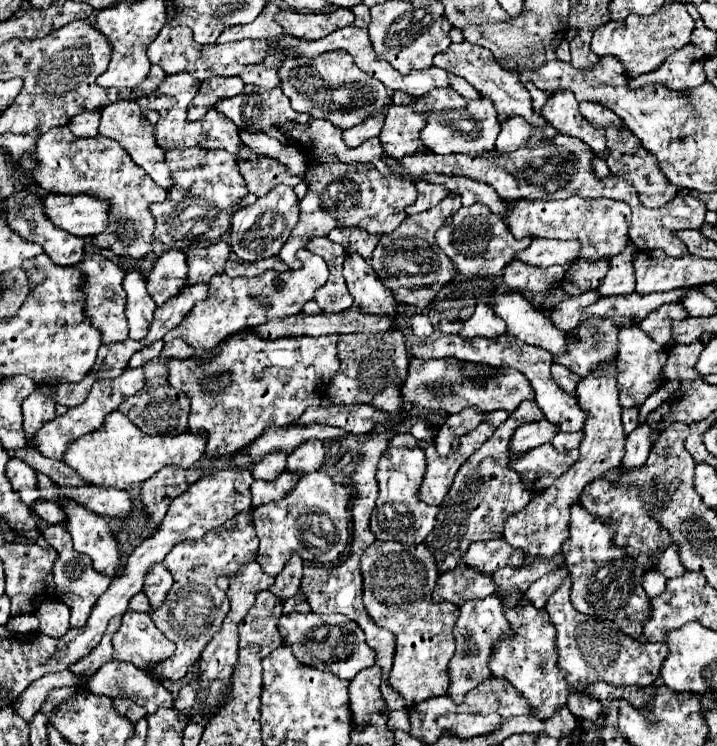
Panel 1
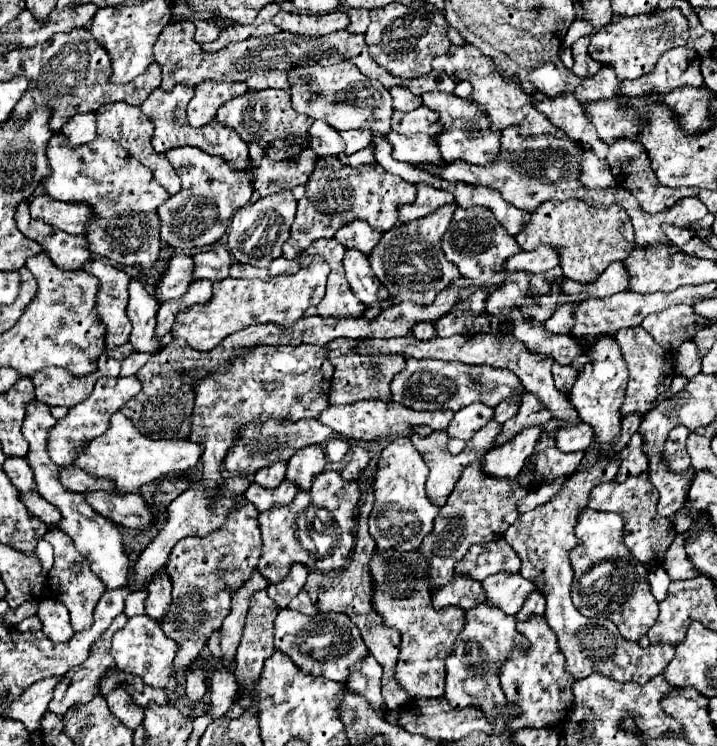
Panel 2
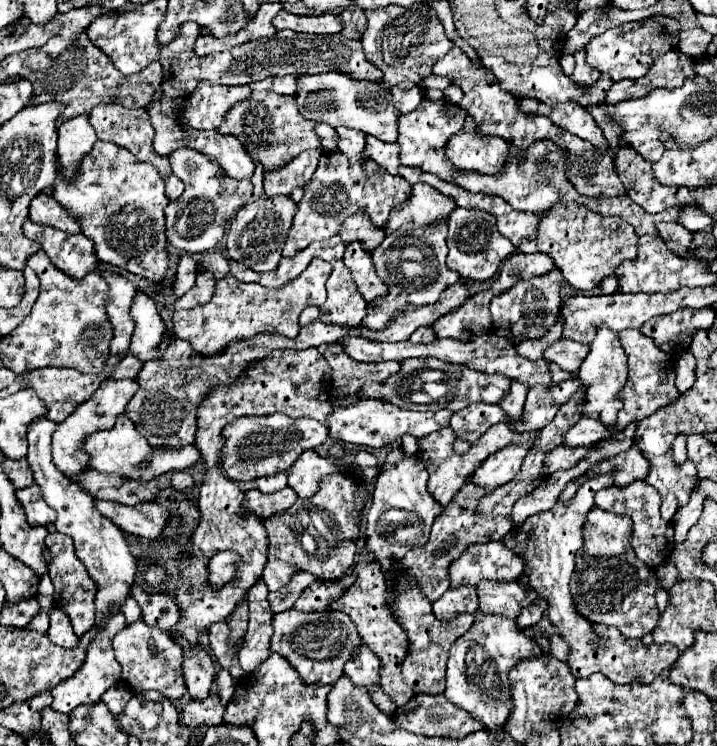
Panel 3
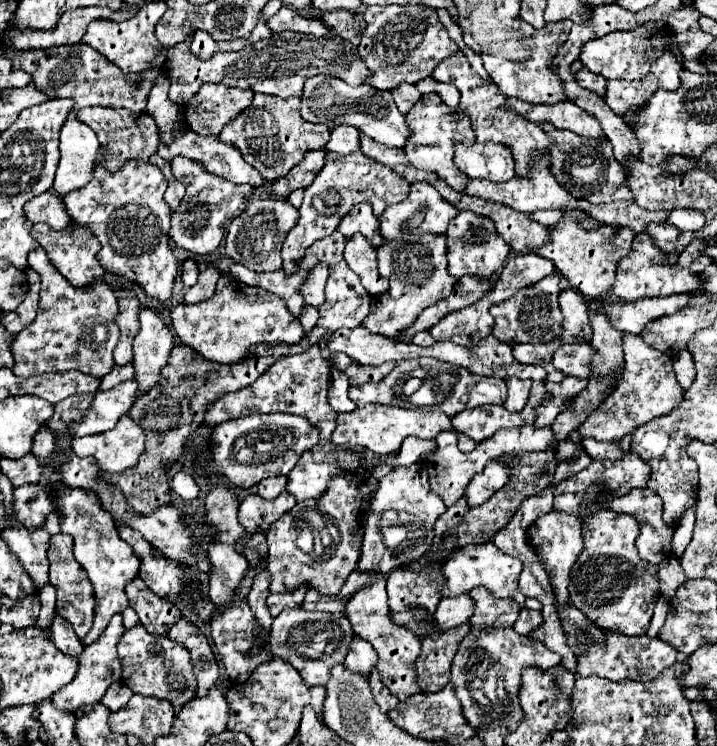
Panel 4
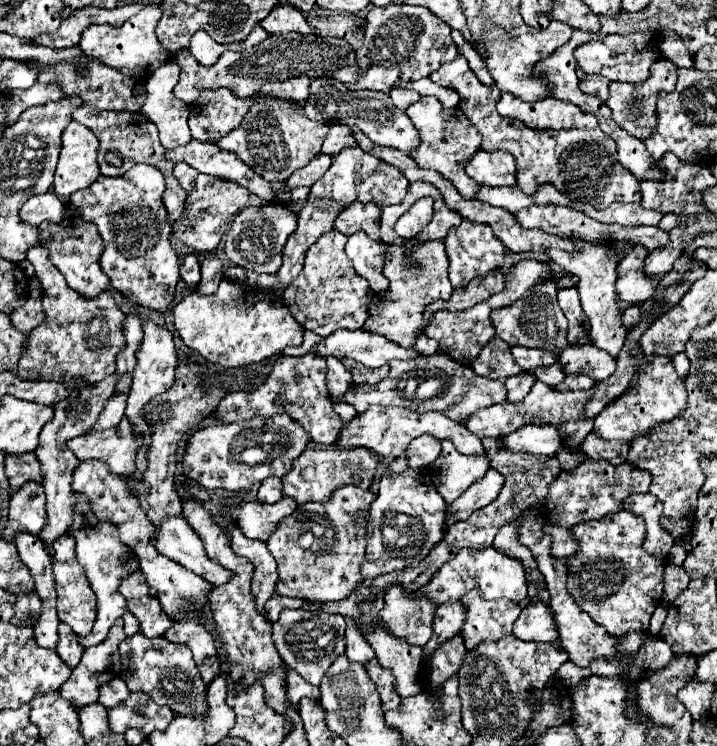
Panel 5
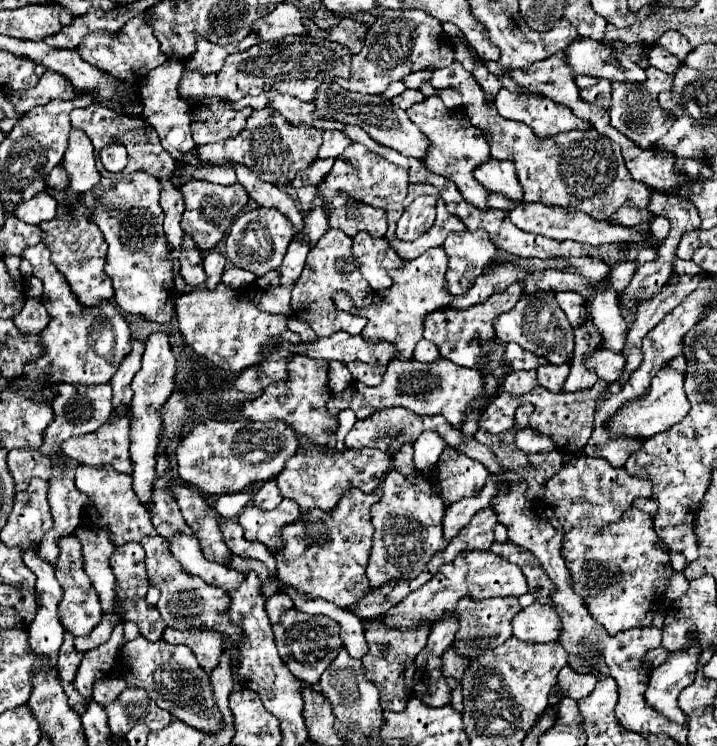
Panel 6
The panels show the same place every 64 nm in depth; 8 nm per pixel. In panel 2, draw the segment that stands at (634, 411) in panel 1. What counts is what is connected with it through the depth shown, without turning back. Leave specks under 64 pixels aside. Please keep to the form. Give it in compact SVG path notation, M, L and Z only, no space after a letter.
M632 412L632 414L626 414L624 418L622 418L622 436L620 436L620 444L616 444L616 452L620 452L626 444L628 444L628 438L638 430L638 426L640 426L640 414L636 414L636 412Z

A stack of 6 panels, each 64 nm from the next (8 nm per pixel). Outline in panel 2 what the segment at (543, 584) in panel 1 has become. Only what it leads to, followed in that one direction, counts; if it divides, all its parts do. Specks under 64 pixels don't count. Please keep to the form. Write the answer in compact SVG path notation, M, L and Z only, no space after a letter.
M538 588L528 594L528 598L526 598L522 610L516 614L516 618L518 620L524 620L524 616L530 616L532 612L536 612L536 614L542 614L544 612L544 594Z

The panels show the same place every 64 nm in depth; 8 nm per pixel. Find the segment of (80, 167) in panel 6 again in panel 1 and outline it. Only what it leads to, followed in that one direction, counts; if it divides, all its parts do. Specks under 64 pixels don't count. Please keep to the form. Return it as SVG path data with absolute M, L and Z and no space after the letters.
M84 110L68 122L70 132L76 136L96 136L98 126L100 126L100 112L98 110L92 110L92 112Z

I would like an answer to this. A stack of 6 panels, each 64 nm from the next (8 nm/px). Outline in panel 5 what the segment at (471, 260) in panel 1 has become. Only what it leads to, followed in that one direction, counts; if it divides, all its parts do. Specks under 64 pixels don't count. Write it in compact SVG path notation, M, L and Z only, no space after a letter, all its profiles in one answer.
M462 220L460 226L454 226L448 236L444 238L446 244L446 254L450 260L450 268L448 268L448 276L454 288L464 286L468 280L472 280L474 276L488 276L490 272L494 272L496 268L500 268L504 264L506 258L506 248L504 244L494 236L492 228L488 224L476 224L470 220Z

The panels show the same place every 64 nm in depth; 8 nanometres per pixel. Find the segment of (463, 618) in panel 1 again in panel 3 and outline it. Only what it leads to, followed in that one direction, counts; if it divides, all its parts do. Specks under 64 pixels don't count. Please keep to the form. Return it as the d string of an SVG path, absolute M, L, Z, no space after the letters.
M474 612L472 628L450 648L444 696L480 720L486 730L502 730L512 710L512 700L508 696L508 670L512 664L538 654L540 648L536 648L536 642L524 636L514 620L500 614Z

